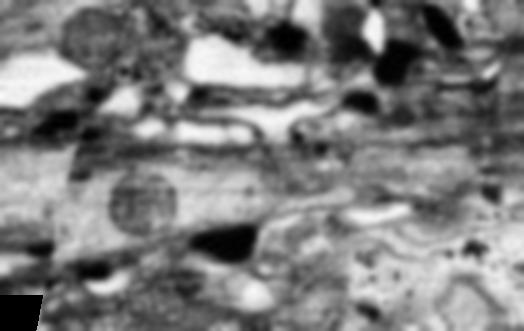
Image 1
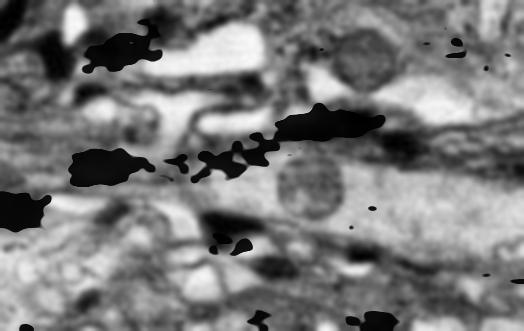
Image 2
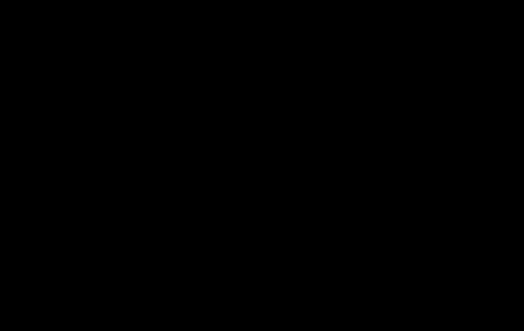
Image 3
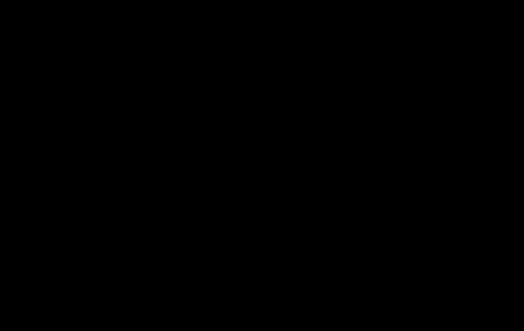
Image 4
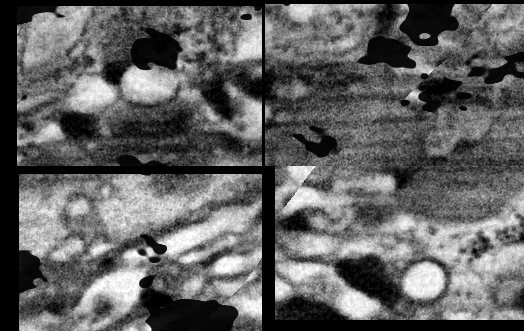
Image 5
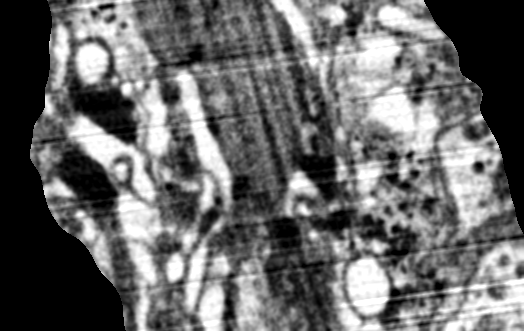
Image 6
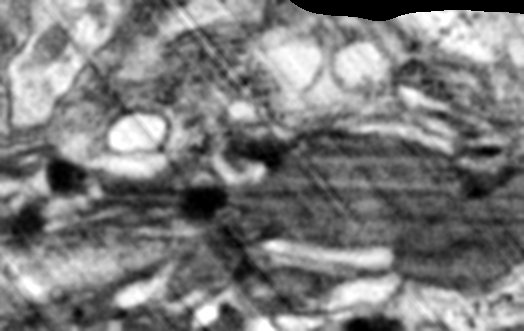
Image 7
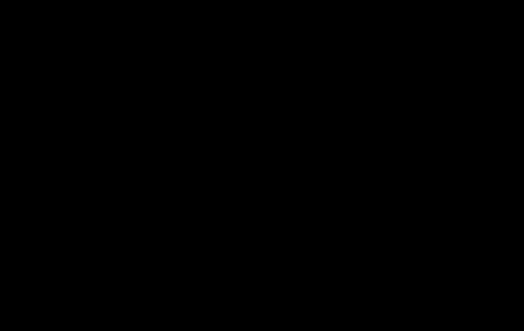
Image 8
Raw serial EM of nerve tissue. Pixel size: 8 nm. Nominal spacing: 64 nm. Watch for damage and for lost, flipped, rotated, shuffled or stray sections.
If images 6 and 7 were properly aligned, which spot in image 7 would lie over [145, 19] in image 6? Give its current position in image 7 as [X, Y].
[453, 277]

